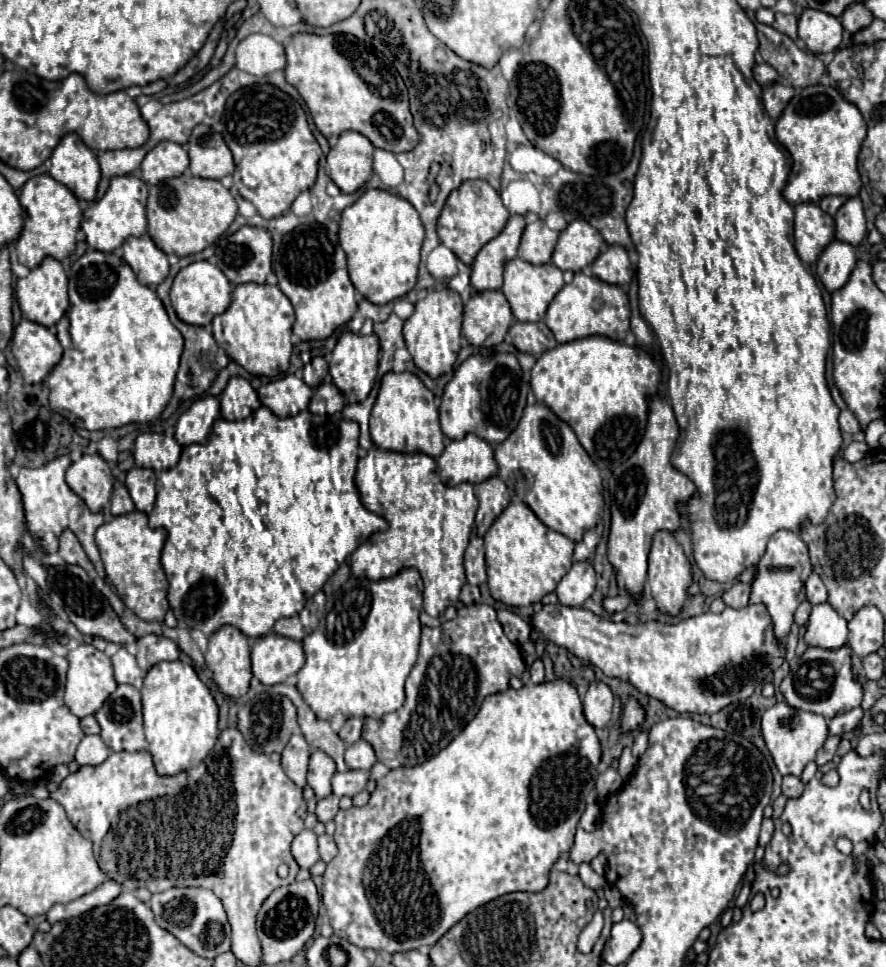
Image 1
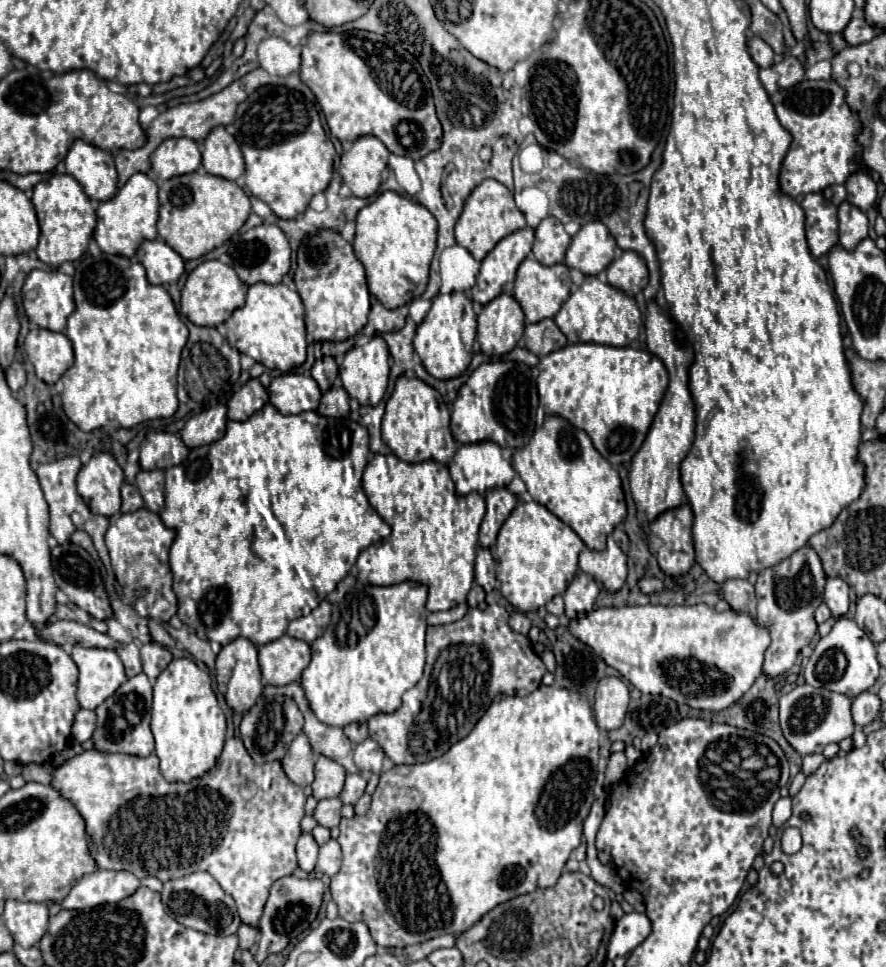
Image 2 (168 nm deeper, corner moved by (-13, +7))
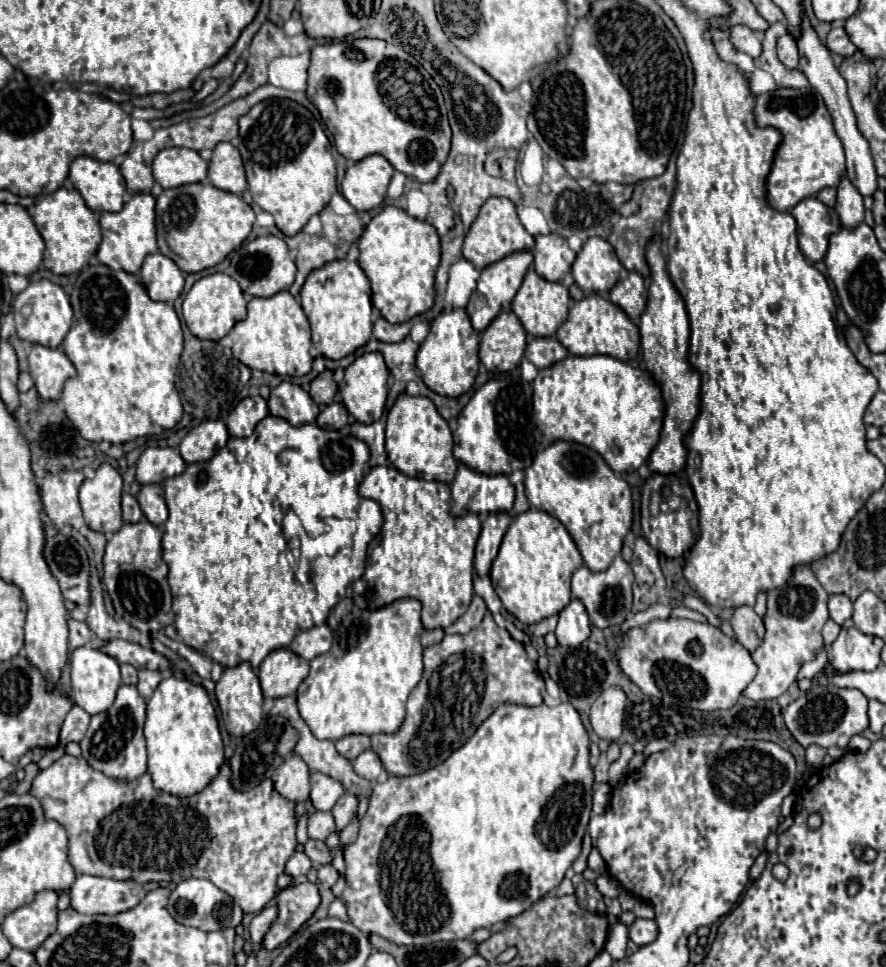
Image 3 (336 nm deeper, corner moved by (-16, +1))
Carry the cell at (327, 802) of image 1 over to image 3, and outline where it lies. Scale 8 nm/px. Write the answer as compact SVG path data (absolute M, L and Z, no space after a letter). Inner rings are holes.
M314 812L308 818L308 836L316 840L326 840L328 834L336 832L336 824L330 812Z

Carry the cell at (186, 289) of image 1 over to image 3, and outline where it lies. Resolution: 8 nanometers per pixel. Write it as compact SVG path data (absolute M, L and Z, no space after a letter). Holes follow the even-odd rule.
M214 272L208 274L204 278L200 278L190 292L184 296L182 303L182 314L186 326L190 328L190 332L196 338L204 338L204 340L220 340L222 336L226 336L232 326L240 320L246 318L246 294L240 290L240 284L222 272Z

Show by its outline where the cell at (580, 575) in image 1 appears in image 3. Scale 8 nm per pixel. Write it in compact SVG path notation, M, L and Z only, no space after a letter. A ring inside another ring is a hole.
M574 598L562 612L556 626L556 638L562 646L580 646L590 638L590 618L584 604Z

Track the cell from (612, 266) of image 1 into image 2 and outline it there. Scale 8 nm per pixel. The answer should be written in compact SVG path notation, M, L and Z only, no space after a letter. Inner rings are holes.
M623 252L621 258L613 260L613 264L607 268L607 282L627 296L635 296L639 290L643 290L649 282L647 278L649 272L645 260L641 260L641 256L635 252Z

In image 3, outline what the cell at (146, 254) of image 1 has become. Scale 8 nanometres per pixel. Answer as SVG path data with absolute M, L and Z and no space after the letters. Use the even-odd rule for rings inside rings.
M156 252L150 254L142 268L140 278L152 300L174 302L184 290L184 272L172 262L172 258Z

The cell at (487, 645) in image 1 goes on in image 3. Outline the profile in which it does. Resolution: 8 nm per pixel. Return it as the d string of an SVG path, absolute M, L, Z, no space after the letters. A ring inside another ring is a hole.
M486 614L476 630L468 634L446 634L442 642L432 644L424 650L424 676L408 698L408 714L396 734L372 734L372 750L380 756L384 768L392 776L412 776L430 770L444 762L454 750L464 746L476 728L496 710L502 702L514 702L524 706L542 704L544 678L536 670L534 662L528 660L526 650L512 634L496 626L492 614Z

